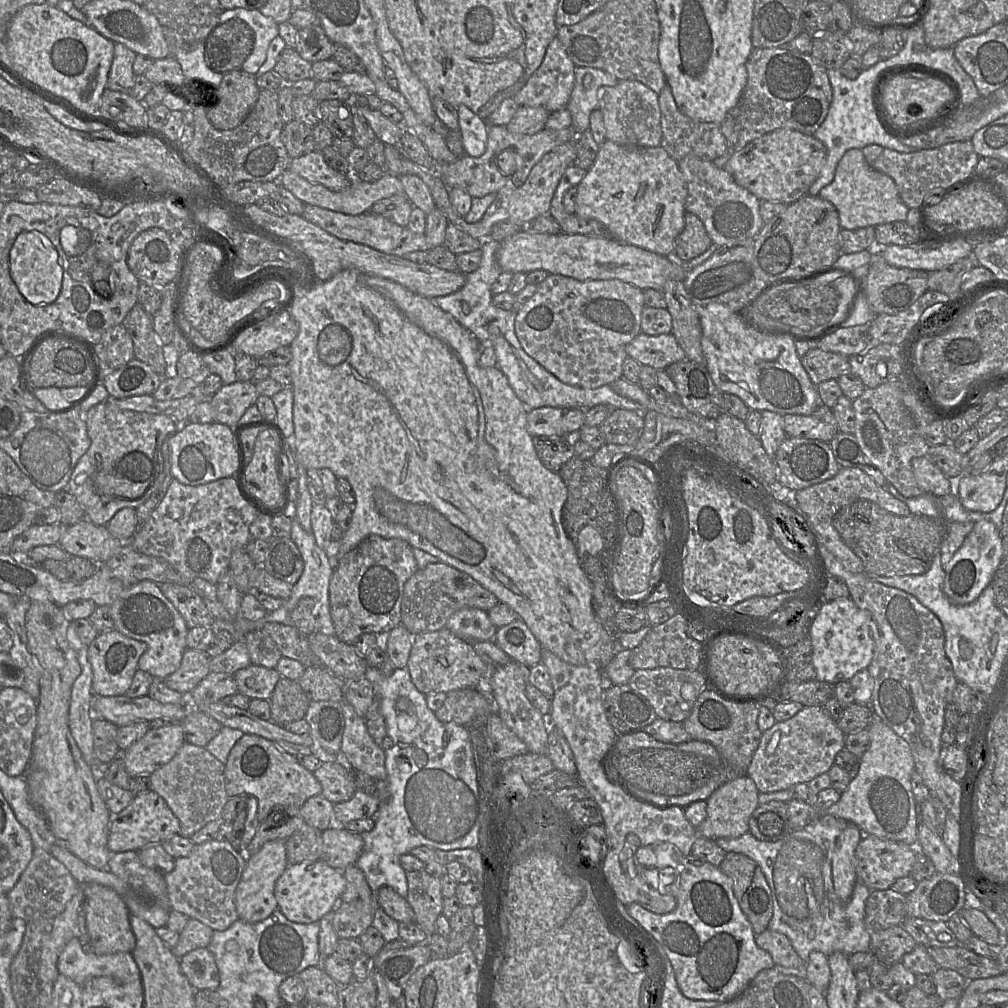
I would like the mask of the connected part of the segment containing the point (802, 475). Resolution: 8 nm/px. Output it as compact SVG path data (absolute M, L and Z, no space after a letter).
M787 437L778 447L774 461L778 468L778 482L792 491L830 479L840 470L830 444L817 439Z

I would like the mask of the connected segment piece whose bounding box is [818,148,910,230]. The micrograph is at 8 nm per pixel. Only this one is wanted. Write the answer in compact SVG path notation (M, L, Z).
M857 148L844 153L837 165L833 181L823 187L818 196L835 206L839 214L839 224L842 229L847 230L906 221L910 209L902 201L893 179L872 168L862 150Z

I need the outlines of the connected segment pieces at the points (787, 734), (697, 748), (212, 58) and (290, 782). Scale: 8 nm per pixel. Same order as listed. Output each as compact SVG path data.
M805 706L790 719L776 721L770 729L762 733L746 775L754 781L761 793L792 790L797 784L808 784L815 777L828 773L835 764L837 753L844 748L845 737L846 735L838 727L836 721L825 712L823 706Z
M643 731L620 737L605 757L602 770L609 780L629 786L643 800L661 807L682 808L696 801L707 801L733 775L717 749L708 742L691 739L680 744L664 743Z
M240 18L219 23L204 42L204 60L217 73L242 70L242 65L253 50L255 33Z
M244 734L231 749L225 763L225 790L228 797L255 796L258 800L257 816L260 822L269 816L274 822L274 813L288 806L300 808L307 799L320 795L321 784L293 756L269 739L256 734Z

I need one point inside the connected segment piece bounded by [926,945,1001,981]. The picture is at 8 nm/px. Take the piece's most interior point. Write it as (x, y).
(970, 965)

